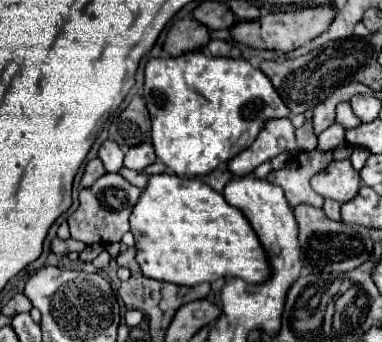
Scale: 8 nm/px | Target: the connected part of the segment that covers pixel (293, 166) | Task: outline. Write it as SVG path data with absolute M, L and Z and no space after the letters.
M316 150L300 152L292 156L284 168L272 170L266 180L270 184L278 184L284 190L290 208L298 204L310 204L314 208L322 208L324 198L310 188L310 178L322 172L330 164L330 160L332 154L322 154Z

